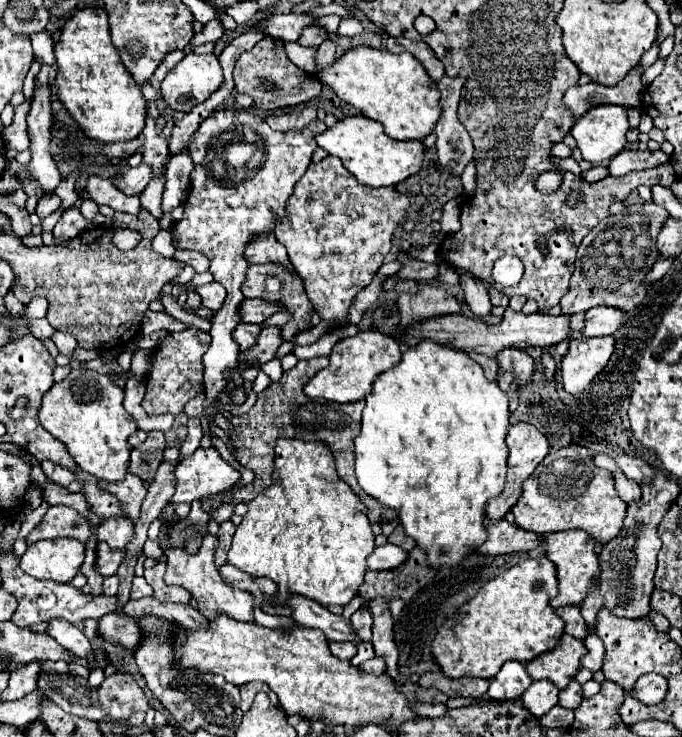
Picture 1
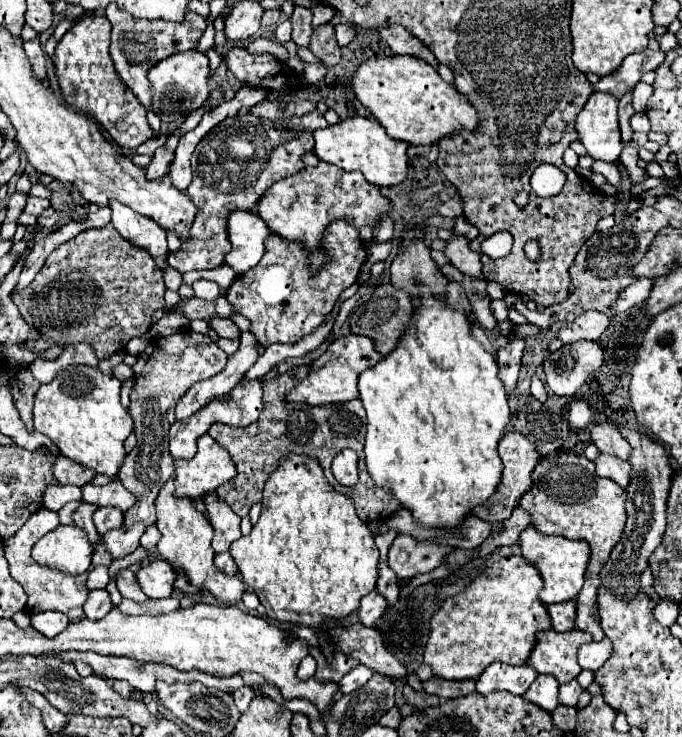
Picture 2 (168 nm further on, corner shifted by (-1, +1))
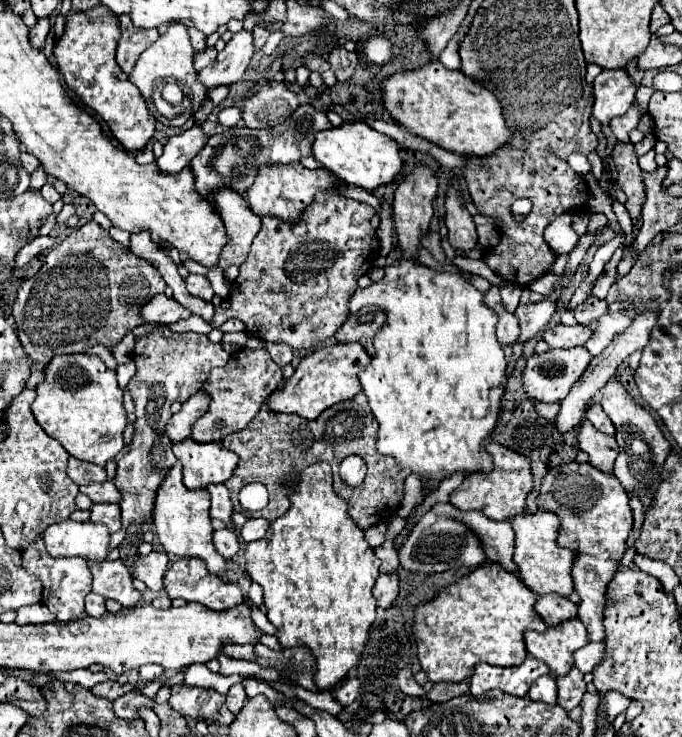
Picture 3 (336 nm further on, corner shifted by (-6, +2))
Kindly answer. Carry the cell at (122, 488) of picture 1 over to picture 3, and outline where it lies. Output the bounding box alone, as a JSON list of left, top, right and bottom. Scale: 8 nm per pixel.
[80,482,122,502]

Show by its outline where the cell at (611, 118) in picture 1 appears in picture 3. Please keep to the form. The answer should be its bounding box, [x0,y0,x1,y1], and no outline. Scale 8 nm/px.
[592,70,636,124]

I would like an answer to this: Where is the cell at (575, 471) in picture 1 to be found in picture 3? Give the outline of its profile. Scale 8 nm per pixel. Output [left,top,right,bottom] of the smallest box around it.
[536,462,632,642]

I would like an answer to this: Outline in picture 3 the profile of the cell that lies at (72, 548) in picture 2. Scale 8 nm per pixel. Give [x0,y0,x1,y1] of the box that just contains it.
[44,520,110,562]

